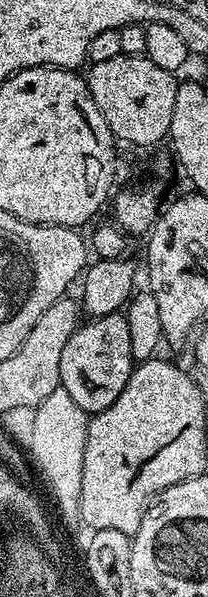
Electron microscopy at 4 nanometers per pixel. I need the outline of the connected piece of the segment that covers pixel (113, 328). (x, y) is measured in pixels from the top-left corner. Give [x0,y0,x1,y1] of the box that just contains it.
[60,314,134,414]

